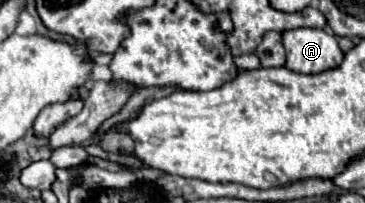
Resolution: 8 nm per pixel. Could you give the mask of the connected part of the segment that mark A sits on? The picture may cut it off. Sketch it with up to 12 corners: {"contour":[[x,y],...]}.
{"contour":[[318,28],[284,32],[286,66],[318,74],[344,52]]}

